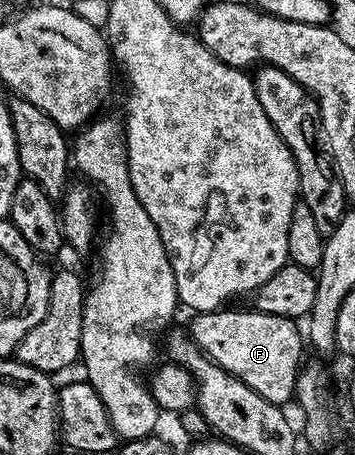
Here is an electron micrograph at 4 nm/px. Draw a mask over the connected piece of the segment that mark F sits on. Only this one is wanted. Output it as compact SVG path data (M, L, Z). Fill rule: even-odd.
M216 309L205 311L194 316L189 334L194 339L200 351L212 359L221 369L235 375L243 384L252 391L265 397L271 403L286 404L286 399L291 399L296 394L296 376L301 370L299 354L303 351L303 343L299 340L299 331L296 320L277 317L269 313L261 313L254 309L248 311L227 311L228 309Z

